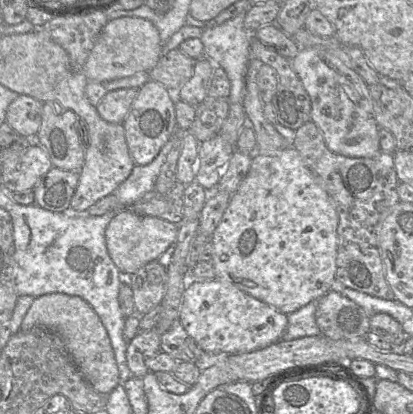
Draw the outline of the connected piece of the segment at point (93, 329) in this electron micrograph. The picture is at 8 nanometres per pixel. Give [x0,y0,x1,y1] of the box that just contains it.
[20,293,120,395]

